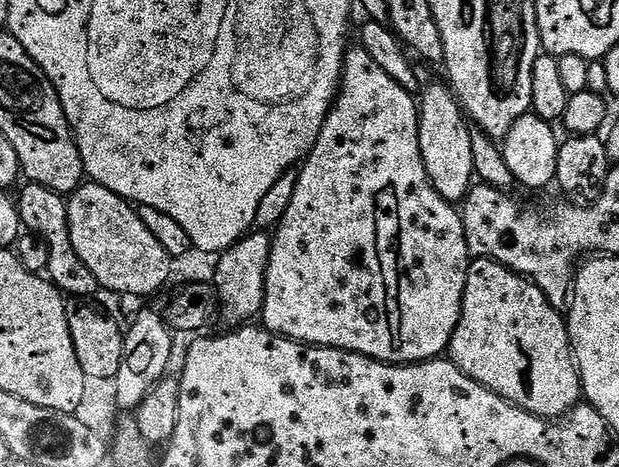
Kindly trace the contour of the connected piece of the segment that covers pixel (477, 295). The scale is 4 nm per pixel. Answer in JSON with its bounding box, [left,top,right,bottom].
[448,260,584,418]

